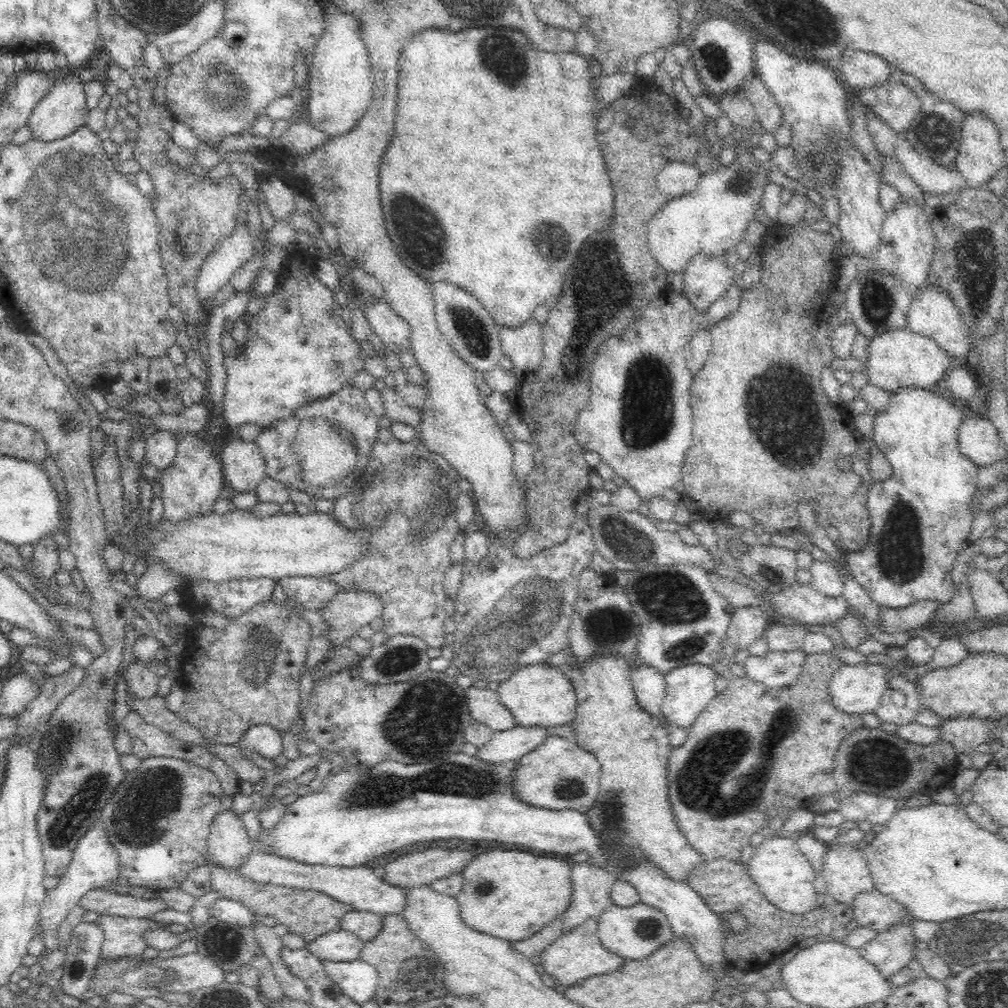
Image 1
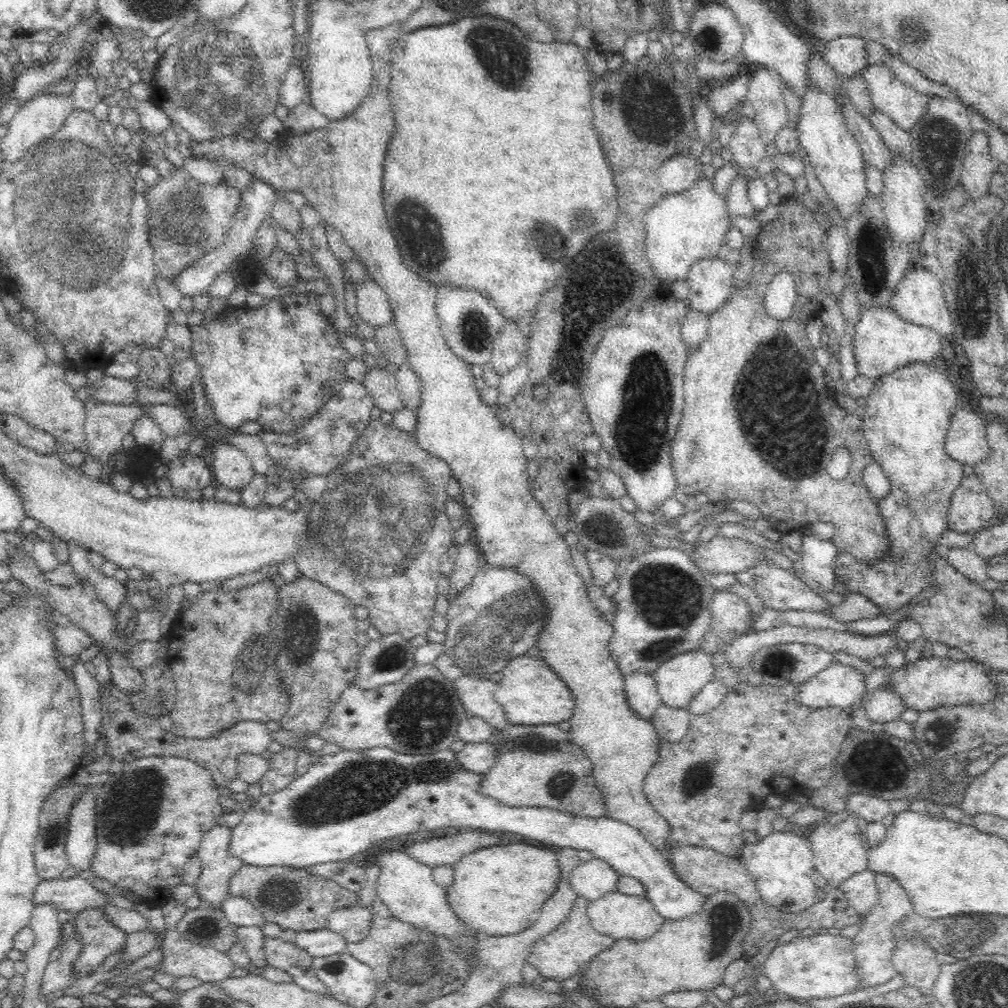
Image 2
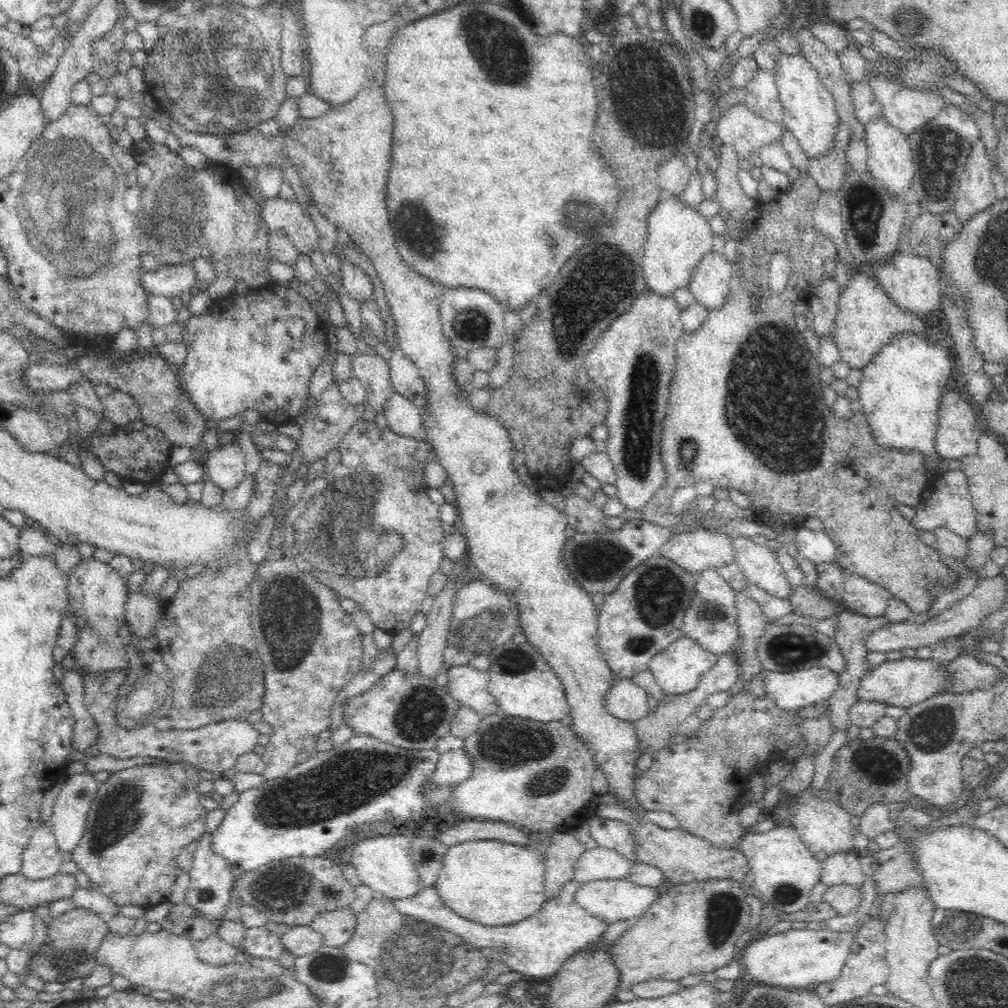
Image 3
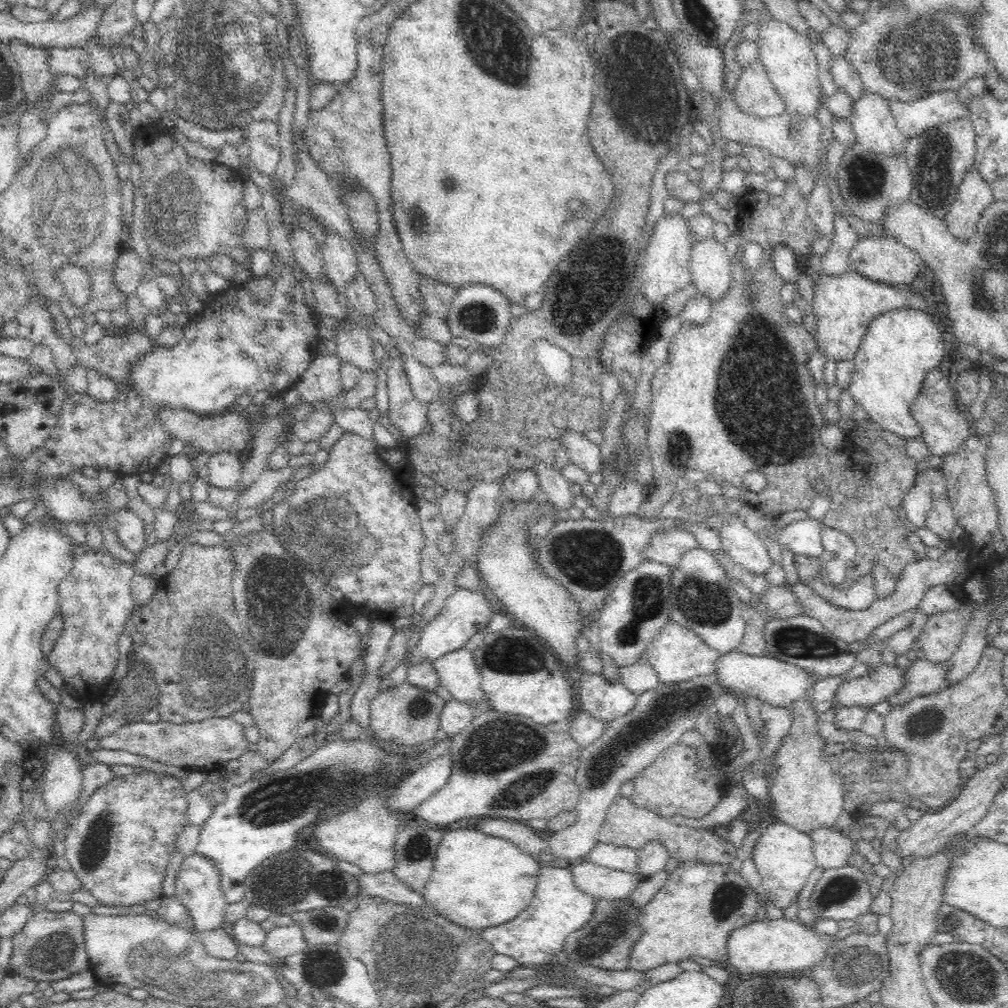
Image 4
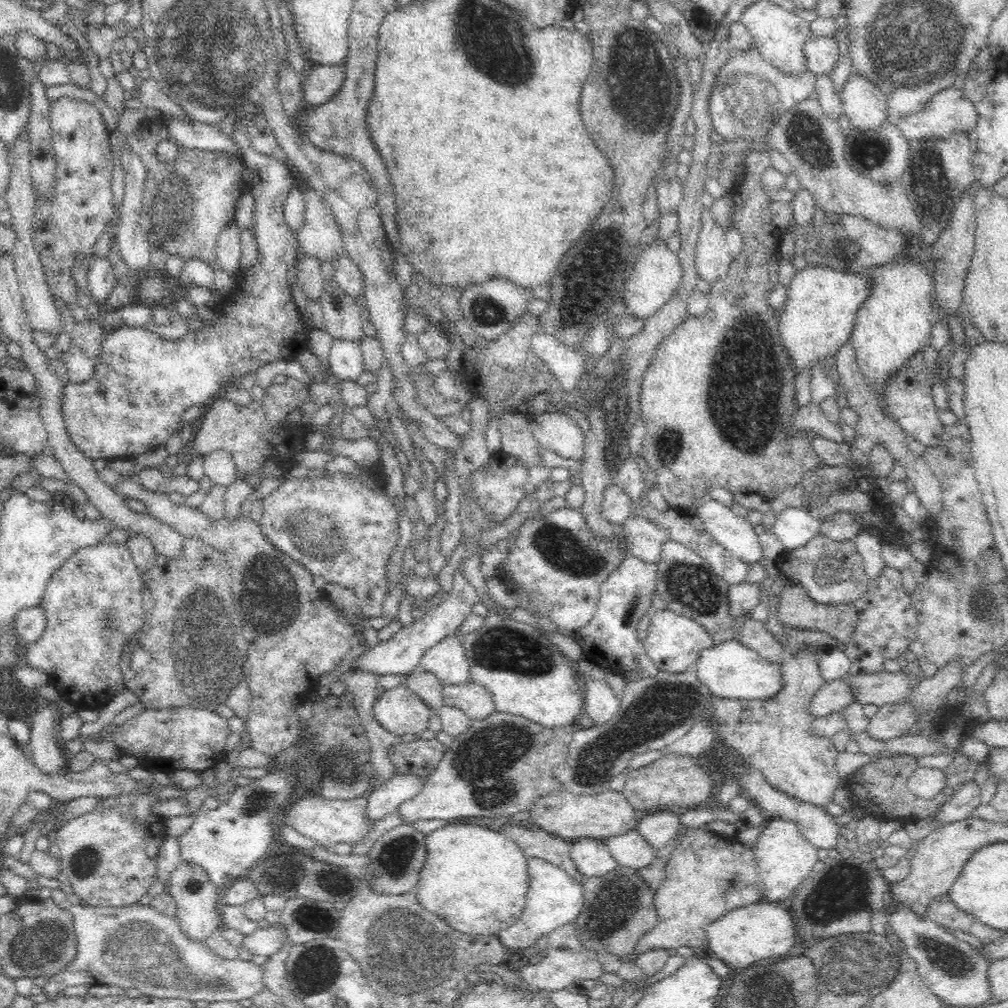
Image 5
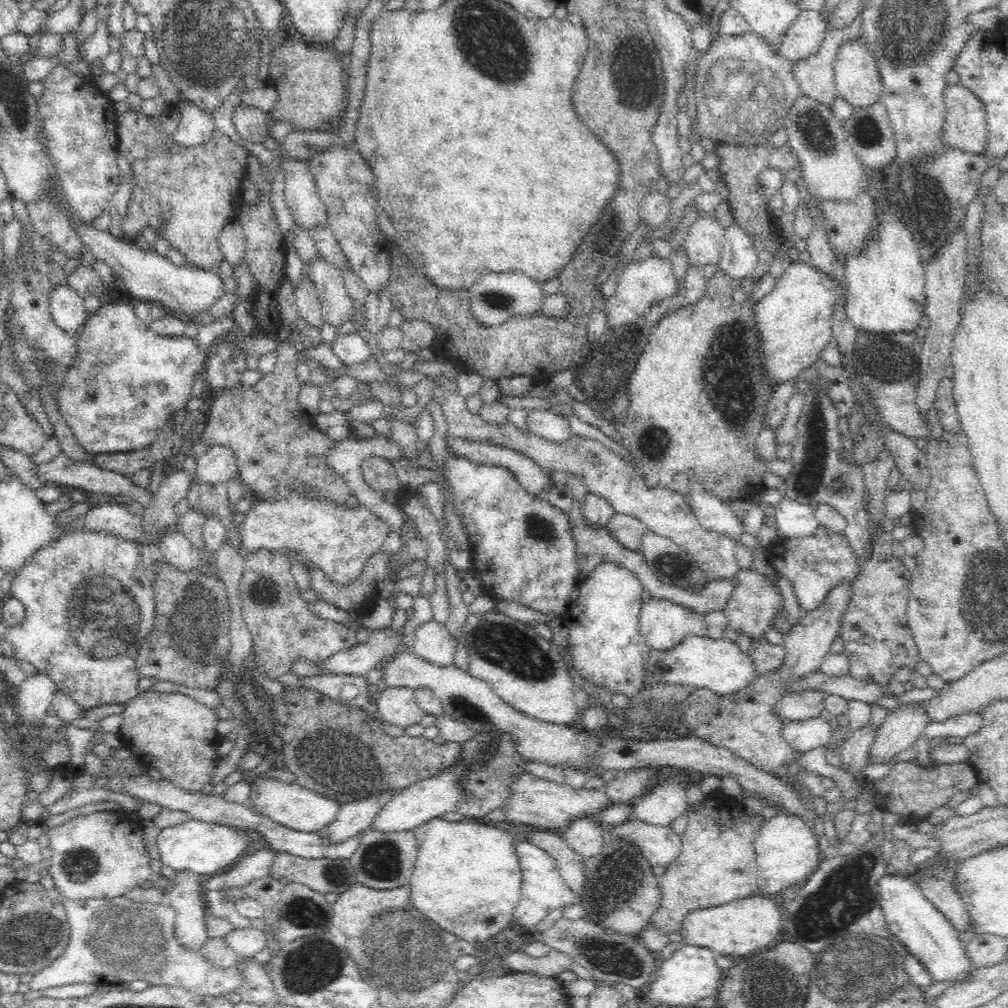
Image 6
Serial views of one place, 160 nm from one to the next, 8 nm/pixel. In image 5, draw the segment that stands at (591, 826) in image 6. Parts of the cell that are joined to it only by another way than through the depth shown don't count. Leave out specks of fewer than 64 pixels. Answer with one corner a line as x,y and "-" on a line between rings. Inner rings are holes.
580,838
569,841
570,858
574,867
580,871
585,879
608,878
617,868
617,862
608,853
605,842

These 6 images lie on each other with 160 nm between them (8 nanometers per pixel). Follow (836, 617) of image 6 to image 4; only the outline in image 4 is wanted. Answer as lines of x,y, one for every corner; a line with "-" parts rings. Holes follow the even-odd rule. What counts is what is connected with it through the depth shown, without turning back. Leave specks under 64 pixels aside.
806,695
803,699
794,701
789,709
793,714
793,723
791,724
790,732
783,738
781,747
777,750
776,760
773,764
778,767
778,772
774,776
771,776
769,781
769,798
774,803
776,810
776,817
780,819
783,824
788,824
791,828
794,828
808,837
812,838
814,832
818,830
837,830
841,832
837,819
840,817
844,809
844,788
842,785
842,779
837,776
827,764
827,755
822,751
824,746
824,740
818,732
816,727
816,716
812,705
810,705
810,696

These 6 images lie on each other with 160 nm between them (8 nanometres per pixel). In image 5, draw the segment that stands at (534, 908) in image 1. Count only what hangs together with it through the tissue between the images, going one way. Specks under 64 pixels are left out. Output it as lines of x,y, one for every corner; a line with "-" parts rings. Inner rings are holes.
474,824
444,826
426,838
426,849
426,862
414,893
425,910
437,915
448,926
464,934
496,935
522,915
529,892
528,858
499,830
492,831

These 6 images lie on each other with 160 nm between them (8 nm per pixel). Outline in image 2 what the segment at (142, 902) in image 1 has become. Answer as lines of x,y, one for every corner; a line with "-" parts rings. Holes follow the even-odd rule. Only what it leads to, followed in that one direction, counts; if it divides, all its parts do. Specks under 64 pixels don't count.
80,876
44,880
36,889
36,903
54,905
62,911
80,914
86,910
106,910
114,906
111,898

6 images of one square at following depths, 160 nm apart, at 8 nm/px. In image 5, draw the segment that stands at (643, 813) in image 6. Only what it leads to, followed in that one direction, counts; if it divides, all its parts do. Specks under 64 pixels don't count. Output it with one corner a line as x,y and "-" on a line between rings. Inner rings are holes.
672,812
644,813
638,832
656,853
662,851
677,836
679,828
679,816

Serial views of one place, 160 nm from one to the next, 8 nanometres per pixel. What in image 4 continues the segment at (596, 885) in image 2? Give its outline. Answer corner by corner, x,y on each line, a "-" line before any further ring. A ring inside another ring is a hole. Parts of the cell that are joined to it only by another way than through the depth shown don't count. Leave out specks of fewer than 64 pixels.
598,842
586,859
594,865
620,872
636,873
637,852
620,848
609,843

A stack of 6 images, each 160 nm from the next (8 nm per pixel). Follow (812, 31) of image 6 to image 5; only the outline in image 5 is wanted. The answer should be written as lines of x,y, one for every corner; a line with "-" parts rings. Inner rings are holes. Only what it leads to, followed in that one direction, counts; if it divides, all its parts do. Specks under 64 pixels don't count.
835,35
808,37
805,44
807,70
816,76
831,76
840,58
839,46

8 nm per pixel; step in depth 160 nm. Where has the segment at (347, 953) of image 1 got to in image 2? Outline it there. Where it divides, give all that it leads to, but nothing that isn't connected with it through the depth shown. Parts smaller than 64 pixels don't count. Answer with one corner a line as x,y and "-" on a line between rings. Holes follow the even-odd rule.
322,929
297,933
295,943
312,958
348,953
349,943
342,934

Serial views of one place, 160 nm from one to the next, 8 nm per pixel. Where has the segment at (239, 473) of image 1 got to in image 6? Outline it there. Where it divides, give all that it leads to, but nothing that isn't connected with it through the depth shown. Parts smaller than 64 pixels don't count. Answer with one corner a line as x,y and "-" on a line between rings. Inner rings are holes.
214,445
196,459
195,478
206,484
225,483
237,480
237,460
234,451
226,445

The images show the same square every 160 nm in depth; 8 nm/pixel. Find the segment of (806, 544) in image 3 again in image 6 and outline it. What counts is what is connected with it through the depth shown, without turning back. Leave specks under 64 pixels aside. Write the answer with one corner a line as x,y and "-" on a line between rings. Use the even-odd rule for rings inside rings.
782,499
774,507
774,527
780,539
804,539
817,529
815,510
811,505

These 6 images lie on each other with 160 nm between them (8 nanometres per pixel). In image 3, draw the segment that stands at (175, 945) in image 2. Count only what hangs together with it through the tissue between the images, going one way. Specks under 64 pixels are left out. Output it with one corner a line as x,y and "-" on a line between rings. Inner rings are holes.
219,933
210,935
204,940
192,940
192,947
196,951
198,961
210,968
234,963
237,954
236,949
222,941

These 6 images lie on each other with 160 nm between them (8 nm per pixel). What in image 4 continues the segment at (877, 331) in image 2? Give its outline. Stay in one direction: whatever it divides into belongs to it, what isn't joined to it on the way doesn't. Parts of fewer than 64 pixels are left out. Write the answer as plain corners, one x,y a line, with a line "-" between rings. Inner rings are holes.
848,271
840,278
815,278
814,299
811,308
807,307
809,316
818,317
818,350
824,351
828,359
836,362
854,362
862,340
870,324
894,310
922,310
928,308
922,294
914,290
899,290
893,286
881,284
864,277
858,271

